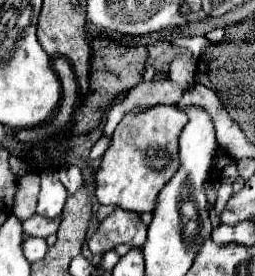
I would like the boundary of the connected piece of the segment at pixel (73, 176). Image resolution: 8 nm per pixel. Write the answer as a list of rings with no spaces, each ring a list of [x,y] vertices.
[[[65,165],[61,171],[59,171],[59,179],[61,183],[65,185],[65,189],[69,193],[77,193],[81,187],[83,187],[83,173],[79,167],[75,165]]]

